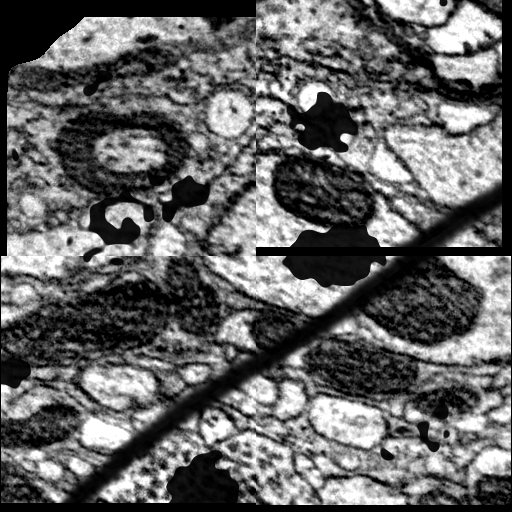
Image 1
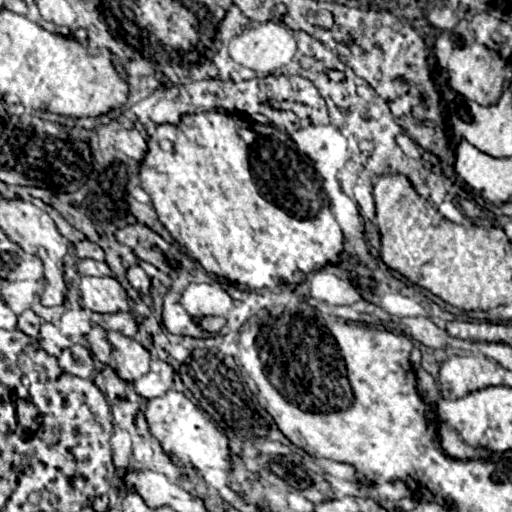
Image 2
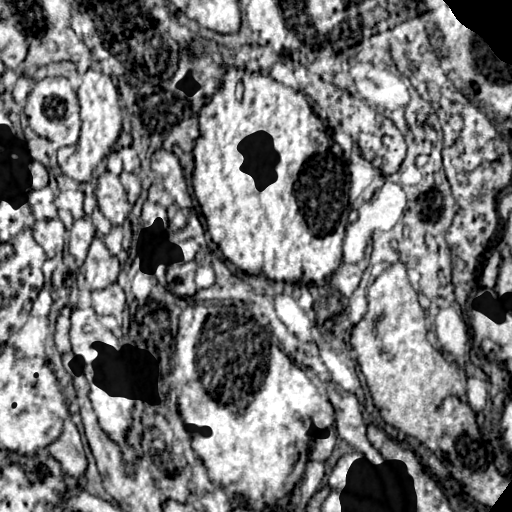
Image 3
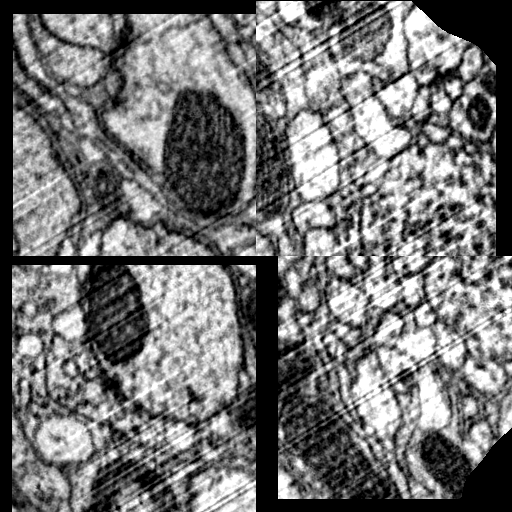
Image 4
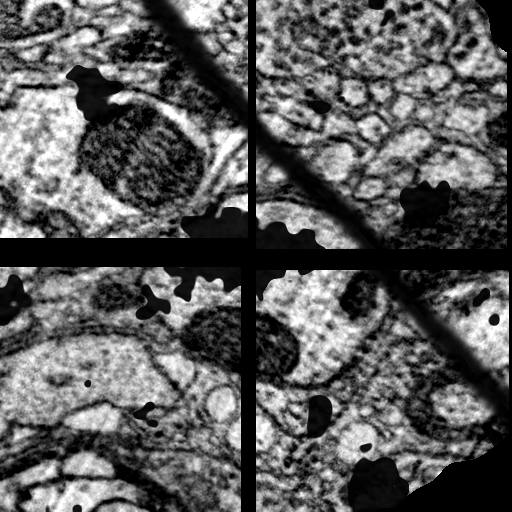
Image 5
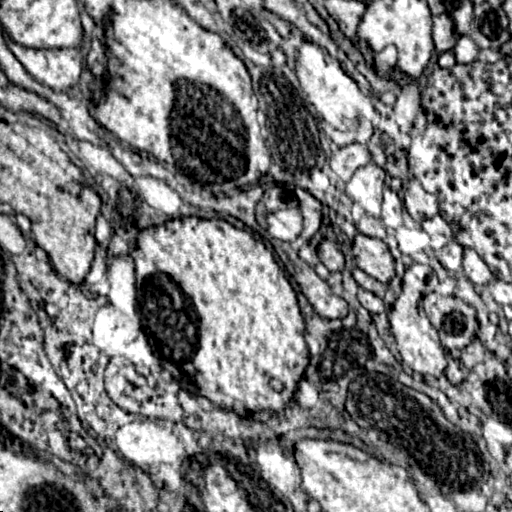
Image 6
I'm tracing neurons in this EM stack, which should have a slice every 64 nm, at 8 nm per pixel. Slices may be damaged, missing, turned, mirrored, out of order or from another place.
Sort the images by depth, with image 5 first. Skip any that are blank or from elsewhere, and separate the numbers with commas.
5, 1, 4, 2, 6, 3

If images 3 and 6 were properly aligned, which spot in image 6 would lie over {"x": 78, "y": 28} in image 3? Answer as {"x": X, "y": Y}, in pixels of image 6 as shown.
{"x": 458, "y": 408}

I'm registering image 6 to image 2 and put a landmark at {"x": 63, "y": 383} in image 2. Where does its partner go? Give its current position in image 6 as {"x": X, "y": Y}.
{"x": 439, "y": 187}

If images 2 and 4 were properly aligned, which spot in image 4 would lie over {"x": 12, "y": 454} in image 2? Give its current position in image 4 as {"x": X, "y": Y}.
{"x": 471, "y": 227}

